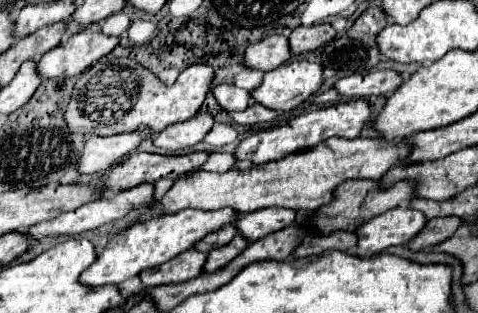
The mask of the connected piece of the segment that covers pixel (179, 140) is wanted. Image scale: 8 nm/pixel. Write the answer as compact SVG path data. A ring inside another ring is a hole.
M198 113L194 119L188 119L186 123L174 123L166 127L166 131L154 135L154 145L170 151L192 147L206 137L212 125L214 117L210 113Z

